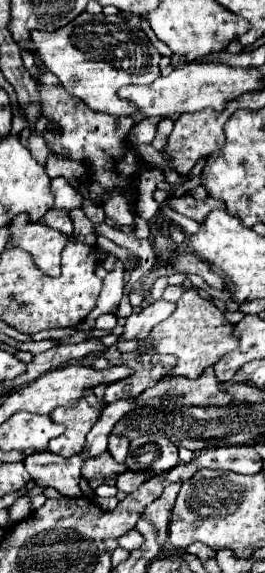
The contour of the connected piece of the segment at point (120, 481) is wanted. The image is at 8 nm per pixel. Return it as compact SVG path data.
M125 471L121 477L117 477L117 489L125 491L125 493L133 493L139 485L143 485L145 481L149 481L149 477L153 477L155 473L135 473L135 471Z

